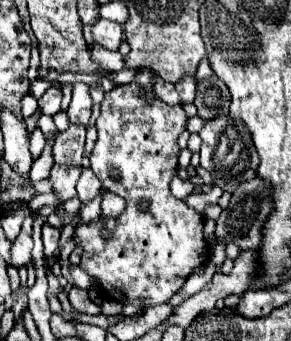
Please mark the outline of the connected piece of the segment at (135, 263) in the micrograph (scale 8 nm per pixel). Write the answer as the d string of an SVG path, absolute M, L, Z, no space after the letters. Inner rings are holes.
M140 66L136 70L136 76L130 84L120 84L104 94L102 100L102 112L98 116L98 140L94 144L94 150L90 154L90 164L98 180L102 182L104 190L112 190L114 194L122 196L126 200L126 210L120 214L120 218L112 220L98 220L90 224L80 224L74 230L76 244L82 244L82 268L94 276L104 290L108 298L120 300L120 302L132 302L140 300L144 306L164 304L180 286L184 284L186 276L200 264L208 260L206 254L206 242L202 236L204 218L200 212L190 208L184 200L178 200L170 192L170 180L176 174L178 168L178 136L186 130L188 116L182 106L168 106L156 96L152 100L146 100L146 94L154 94L152 78L156 72L148 66ZM112 170L118 172L118 178L112 176ZM146 200L148 208L142 208L140 202Z

